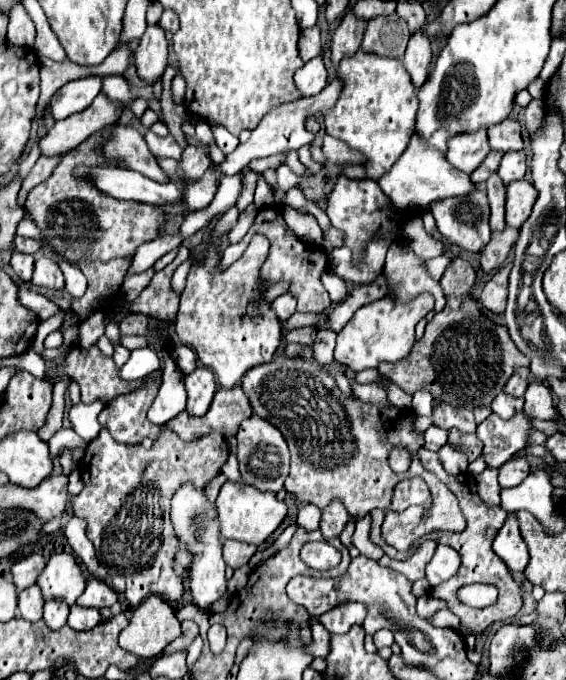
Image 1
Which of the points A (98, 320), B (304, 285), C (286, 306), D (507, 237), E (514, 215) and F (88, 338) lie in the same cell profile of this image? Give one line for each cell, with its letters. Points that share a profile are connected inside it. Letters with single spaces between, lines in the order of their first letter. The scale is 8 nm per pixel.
A F
B
C
D
E

